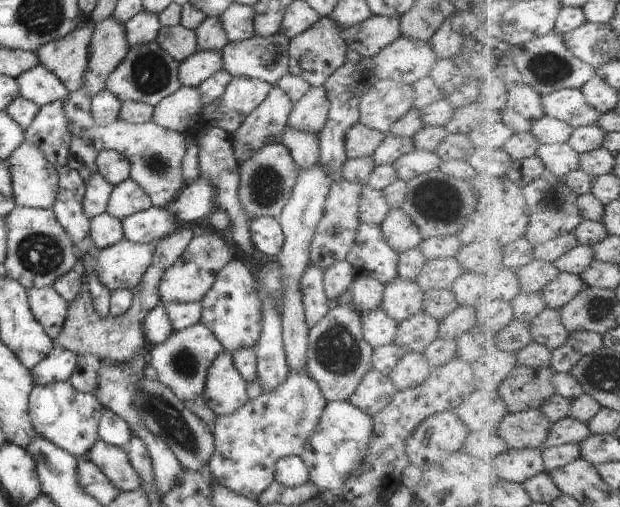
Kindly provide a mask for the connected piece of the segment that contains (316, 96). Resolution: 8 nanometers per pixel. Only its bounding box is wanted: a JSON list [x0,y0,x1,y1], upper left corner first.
[286,86,329,137]

